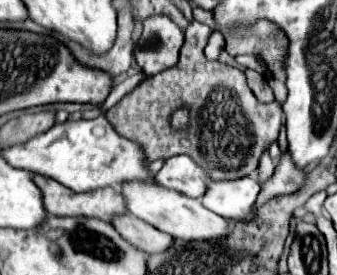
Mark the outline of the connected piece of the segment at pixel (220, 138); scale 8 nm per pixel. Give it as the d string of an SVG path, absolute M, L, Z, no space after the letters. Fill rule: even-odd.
M192 20L190 26L186 28L186 42L184 42L178 64L168 68L168 70L162 70L162 72L158 72L154 76L146 76L130 94L126 94L116 106L112 106L106 112L106 116L108 116L108 122L112 124L112 128L120 136L138 142L146 150L146 156L148 156L150 162L158 160L158 158L166 160L166 158L176 156L176 154L188 154L190 158L194 158L194 162L198 162L200 166L206 166L206 172L210 174L210 178L214 178L214 180L236 180L236 178L250 176L258 168L260 154L280 134L280 128L282 128L282 122L284 122L284 110L282 110L282 104L270 102L270 104L256 104L254 106L254 116L240 116L238 106L234 106L234 88L236 88L236 84L238 84L238 98L248 96L248 100L256 100L256 96L248 88L246 76L244 76L242 70L238 72L238 76L230 78L230 66L228 64L210 62L204 56L204 48L208 44L210 34L212 34L212 30L208 26ZM184 104L190 108L192 124L190 124L190 130L176 132L176 130L170 128L168 118L170 118L174 108L184 106Z

